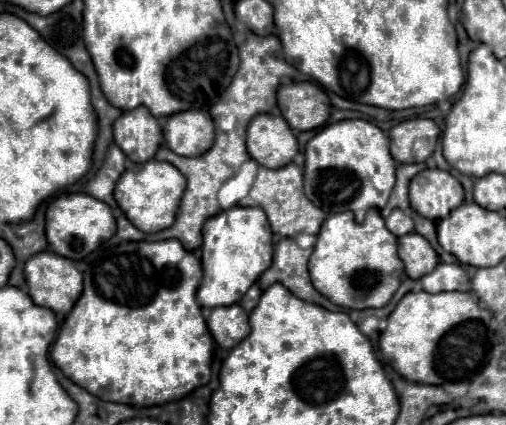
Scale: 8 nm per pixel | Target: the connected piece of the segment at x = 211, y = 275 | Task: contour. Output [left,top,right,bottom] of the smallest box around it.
[198,206,272,308]

